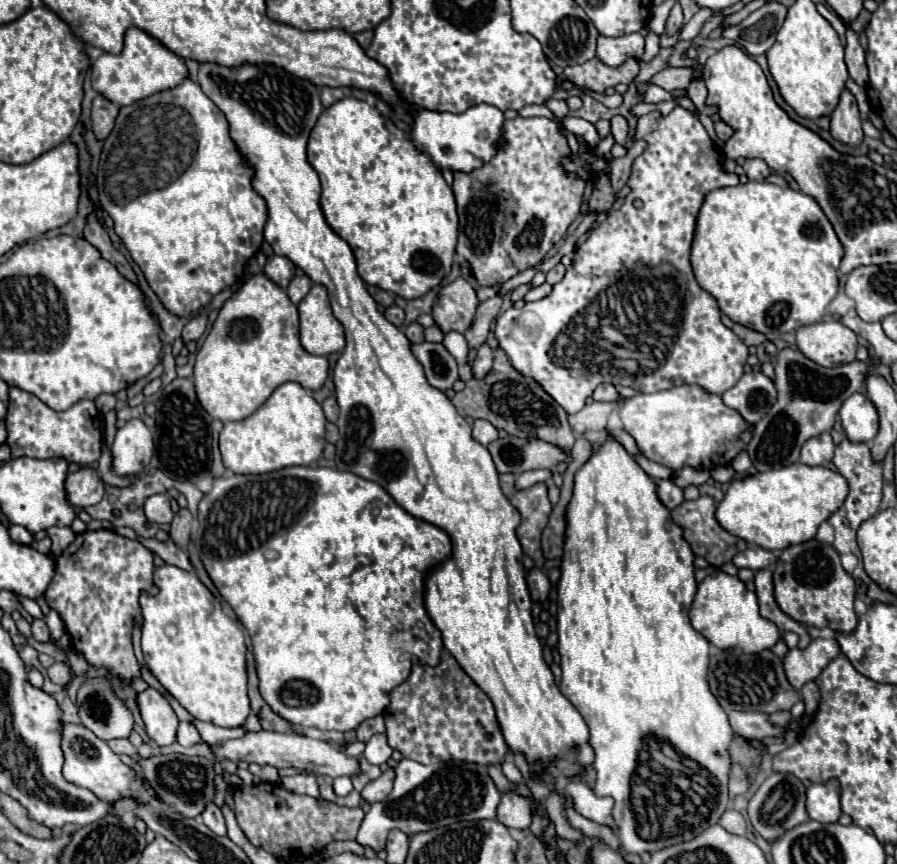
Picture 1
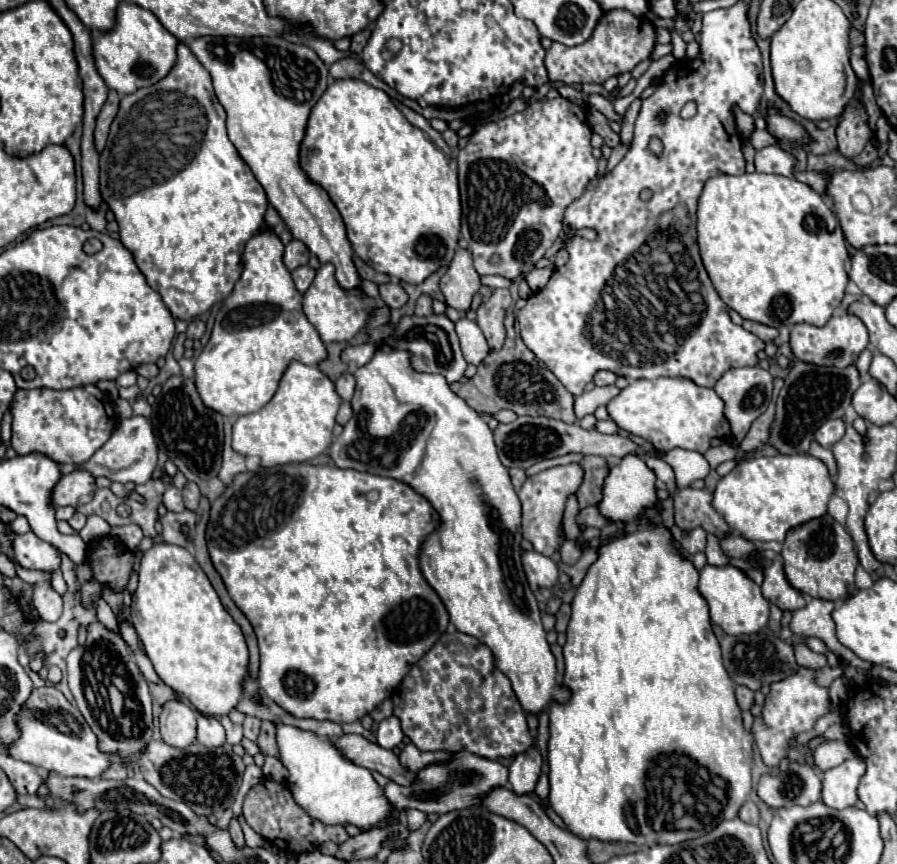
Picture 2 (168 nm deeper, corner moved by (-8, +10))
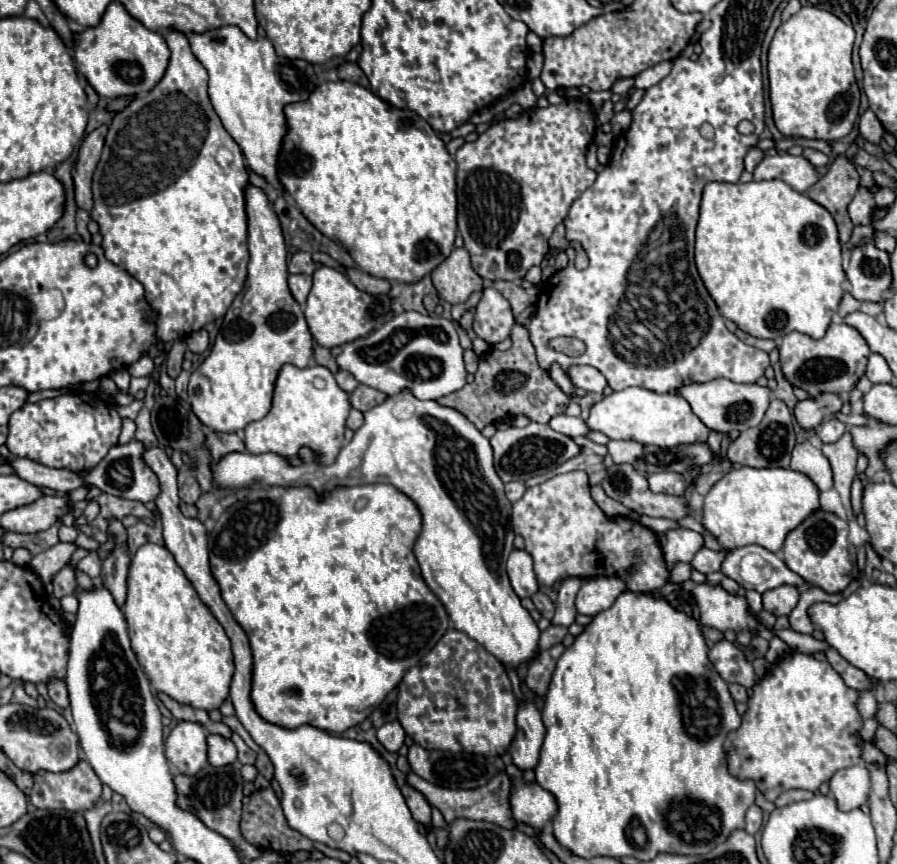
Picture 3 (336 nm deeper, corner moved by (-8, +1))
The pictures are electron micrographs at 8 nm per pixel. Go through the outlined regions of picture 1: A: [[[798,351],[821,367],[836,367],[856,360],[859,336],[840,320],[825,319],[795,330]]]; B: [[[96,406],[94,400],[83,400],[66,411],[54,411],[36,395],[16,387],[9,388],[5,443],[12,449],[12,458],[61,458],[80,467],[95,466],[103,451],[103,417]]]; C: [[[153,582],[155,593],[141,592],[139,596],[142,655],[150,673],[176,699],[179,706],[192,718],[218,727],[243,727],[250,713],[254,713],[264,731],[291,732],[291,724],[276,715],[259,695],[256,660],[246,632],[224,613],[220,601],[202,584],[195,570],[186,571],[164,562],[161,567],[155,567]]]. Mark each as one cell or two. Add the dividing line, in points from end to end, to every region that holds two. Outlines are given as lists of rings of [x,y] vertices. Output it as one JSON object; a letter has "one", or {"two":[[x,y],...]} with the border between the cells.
{"A":"one","B":"one","C":{"two":[[248,641],[246,643],[245,671],[246,694],[249,698],[249,709],[251,712]]}}

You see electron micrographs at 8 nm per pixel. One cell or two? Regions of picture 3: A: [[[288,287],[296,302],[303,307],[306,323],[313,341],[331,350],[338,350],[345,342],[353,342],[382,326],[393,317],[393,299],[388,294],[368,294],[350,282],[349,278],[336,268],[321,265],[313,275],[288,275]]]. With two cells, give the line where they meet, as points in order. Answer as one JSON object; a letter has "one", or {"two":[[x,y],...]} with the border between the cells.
{"A":{"two":[[313,275],[309,291],[304,307]]}}

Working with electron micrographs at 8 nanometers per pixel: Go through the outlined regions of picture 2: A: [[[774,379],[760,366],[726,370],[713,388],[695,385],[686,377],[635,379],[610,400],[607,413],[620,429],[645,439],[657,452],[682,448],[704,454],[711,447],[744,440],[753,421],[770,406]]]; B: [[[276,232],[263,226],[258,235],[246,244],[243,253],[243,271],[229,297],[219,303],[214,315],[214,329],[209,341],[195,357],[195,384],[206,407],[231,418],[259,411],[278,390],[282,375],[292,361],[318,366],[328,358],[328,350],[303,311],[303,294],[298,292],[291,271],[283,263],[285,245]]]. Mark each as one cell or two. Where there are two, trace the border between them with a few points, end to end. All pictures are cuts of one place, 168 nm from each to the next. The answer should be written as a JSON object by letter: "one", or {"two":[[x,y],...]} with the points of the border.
{"A":{"two":[[713,387],[713,390],[721,398],[724,405],[725,419],[730,426],[734,440]]},"B":"one"}

